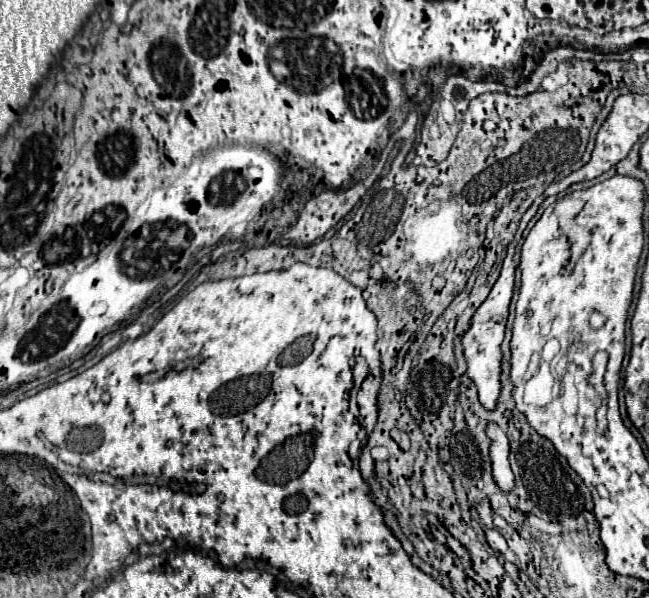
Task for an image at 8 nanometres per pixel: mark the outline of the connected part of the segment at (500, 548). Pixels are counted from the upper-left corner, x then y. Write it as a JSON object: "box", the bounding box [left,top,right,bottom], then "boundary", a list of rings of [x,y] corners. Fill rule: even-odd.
{"box":[485,530,507,554],"boundary":[[[487,530],[485,532],[485,538],[487,538],[487,544],[497,552],[497,554],[505,554],[507,552],[507,540],[497,532],[497,530]]]}

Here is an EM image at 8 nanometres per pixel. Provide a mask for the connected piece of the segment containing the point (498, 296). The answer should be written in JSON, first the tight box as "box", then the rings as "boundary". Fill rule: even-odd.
{"box":[461,264,515,410],"boundary":[[[515,264],[503,266],[497,282],[493,284],[489,296],[485,302],[475,310],[471,318],[469,330],[461,336],[463,342],[463,356],[467,360],[467,374],[479,388],[479,400],[487,410],[493,410],[497,406],[497,398],[501,392],[499,386],[499,372],[501,372],[501,342],[505,336],[505,322],[509,316],[509,302],[513,296],[513,280],[515,280]]]}

